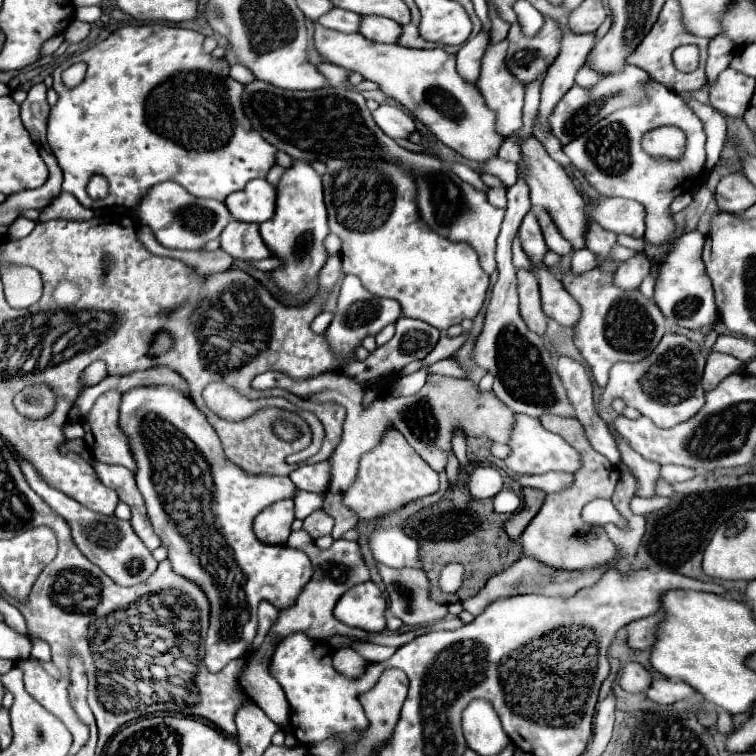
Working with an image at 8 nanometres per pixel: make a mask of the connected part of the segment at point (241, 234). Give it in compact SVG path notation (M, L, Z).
M232 220L220 234L220 244L222 244L222 250L226 250L232 258L238 258L238 260L262 260L272 256L256 224Z

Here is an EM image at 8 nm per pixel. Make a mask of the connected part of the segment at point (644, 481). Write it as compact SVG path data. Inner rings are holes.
M618 436L616 444L618 444L618 450L622 454L622 462L632 470L632 474L636 478L636 484L638 484L636 496L642 496L642 498L656 496L654 488L656 488L656 482L660 478L660 466L644 460L638 452L632 452L632 448L628 448L628 442L624 438Z

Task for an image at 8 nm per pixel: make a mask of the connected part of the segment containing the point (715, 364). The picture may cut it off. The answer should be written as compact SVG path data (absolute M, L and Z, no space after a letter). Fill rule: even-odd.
M710 352L708 360L706 360L704 376L702 376L704 390L720 384L720 380L724 380L728 374L732 374L738 366L742 366L742 360L728 356L728 354L720 354L720 352Z

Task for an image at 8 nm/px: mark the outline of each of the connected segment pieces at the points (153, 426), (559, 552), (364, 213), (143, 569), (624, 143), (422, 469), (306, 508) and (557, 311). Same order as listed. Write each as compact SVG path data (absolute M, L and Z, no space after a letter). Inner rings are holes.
M134 388L122 394L120 426L128 432L132 454L138 462L136 484L144 496L148 518L154 532L168 550L168 560L176 574L198 584L210 602L210 626L206 636L206 668L210 672L222 670L228 662L242 658L248 652L258 628L256 612L262 600L268 600L278 610L294 606L296 596L312 578L312 562L300 550L290 546L262 544L252 532L252 520L266 506L294 498L296 486L288 478L258 474L252 476L236 468L222 450L220 438L208 424L206 416L192 404L190 398L180 396L174 388ZM226 544L234 554L226 554Z
M542 416L540 422L546 430L562 436L568 444L572 444L582 454L582 468L576 472L574 482L556 494L548 494L544 506L534 516L534 520L528 524L524 534L520 536L520 546L524 548L524 556L536 556L536 560L552 566L552 568L564 568L564 570L584 570L594 568L600 564L606 564L618 556L618 550L612 542L608 542L608 534L604 530L592 530L584 528L582 522L582 508L590 500L596 498L612 498L614 488L620 480L620 472L614 464L608 462L606 456L596 452L590 442L584 436L584 428L576 418L560 418L560 416Z
M328 160L326 162L328 172L322 178L324 180L324 202L326 202L326 210L328 210L328 228L332 234L336 234L342 240L342 270L344 274L352 274L358 276L362 286L376 294L376 296L384 296L384 298L394 298L402 304L402 312L408 318L418 318L428 322L430 326L438 328L438 330L446 330L454 324L460 324L464 318L474 318L480 308L484 306L486 300L486 292L490 286L490 276L480 268L478 262L478 254L474 252L474 248L470 248L466 242L448 242L446 238L442 238L440 234L436 234L434 230L430 230L424 220L420 220L418 208L416 208L416 184L412 184L412 180L408 176L404 176L404 172L400 172L400 168L396 168L396 164L384 162L384 160Z
M20 458L20 468L22 468L30 488L58 516L62 516L68 522L68 526L72 530L72 538L74 538L76 546L80 548L80 552L90 562L100 566L100 570L104 570L106 576L110 576L120 586L136 586L136 584L142 584L144 580L150 578L150 574L156 570L158 562L152 558L152 552L142 544L142 540L132 532L130 522L116 520L116 516L104 516L104 514L92 512L86 506L82 506L80 502L76 502L74 498L68 498L64 492L52 488L48 482L44 482L44 478L38 474L38 470L28 460L24 460L24 458Z
M648 80L644 90L646 90L646 96L644 96L644 100L640 100L640 104L612 112L610 116L600 120L596 126L592 126L584 136L576 138L572 144L566 144L564 154L584 174L584 178L590 182L590 186L594 186L600 194L620 196L620 198L630 198L630 200L640 202L646 208L646 234L644 234L644 238L656 246L666 246L672 242L674 228L676 228L674 220L670 220L670 212L668 212L670 200L674 200L678 194L690 190L698 182L698 178L702 176L704 162L706 162L706 150L704 150L706 134L704 134L704 126L702 126L700 118L682 102L682 98L676 92L670 92L660 82L654 82L654 80ZM658 126L678 126L684 130L688 142L686 142L686 154L682 156L682 160L676 160L676 162L656 160L656 158L648 156L646 152L642 152L642 146L640 146L642 136Z
M390 426L380 444L362 456L357 479L348 489L348 494L344 494L342 502L358 516L360 522L376 522L418 498L436 494L438 490L438 474L432 472L432 468L428 468L428 464L420 460L420 456L404 440L404 436Z
M298 490L296 500L294 500L294 512L298 520L304 520L308 514L320 510L324 504L324 494L310 494L310 492L302 492Z
M540 266L536 272L540 282L540 296L542 296L542 310L548 318L554 318L558 324L572 328L580 318L580 304L564 290L562 282L556 280L548 266Z

